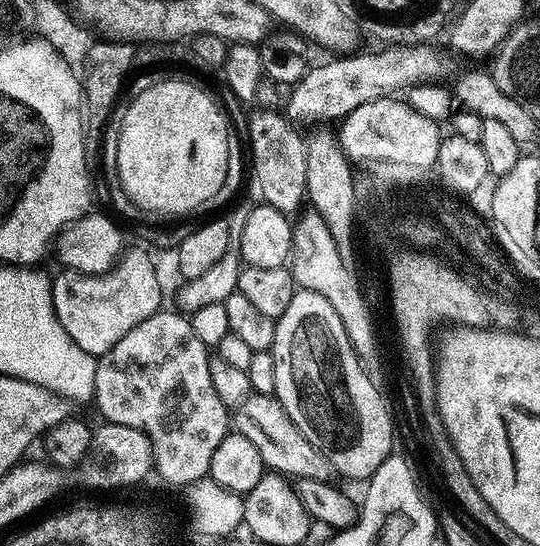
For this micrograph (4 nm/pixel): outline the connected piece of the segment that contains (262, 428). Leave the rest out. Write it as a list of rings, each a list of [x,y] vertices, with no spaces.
[[[253,392],[238,407],[231,409],[230,424],[238,434],[242,434],[242,438],[258,446],[258,454],[262,454],[265,469],[273,473],[301,480],[328,480],[333,475],[326,457],[314,446],[310,446],[310,442],[306,442],[302,430],[294,426],[290,414],[286,414],[282,402],[277,400],[275,395],[267,396],[261,392]]]

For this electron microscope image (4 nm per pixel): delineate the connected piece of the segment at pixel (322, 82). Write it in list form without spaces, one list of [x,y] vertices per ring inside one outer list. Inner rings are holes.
[[[384,46],[380,48],[381,52],[344,54],[332,58],[329,64],[309,67],[308,73],[291,89],[287,115],[292,118],[322,116],[326,120],[339,121],[366,102],[383,100],[399,93],[396,92],[399,88],[407,90],[435,81],[440,72],[440,56],[434,48]]]

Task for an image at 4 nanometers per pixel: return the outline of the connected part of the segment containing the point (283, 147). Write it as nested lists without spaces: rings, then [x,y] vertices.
[[[270,110],[254,112],[248,122],[250,142],[250,170],[254,172],[263,203],[274,206],[280,212],[289,214],[306,198],[307,186],[307,143],[305,137],[289,123],[283,114]]]

